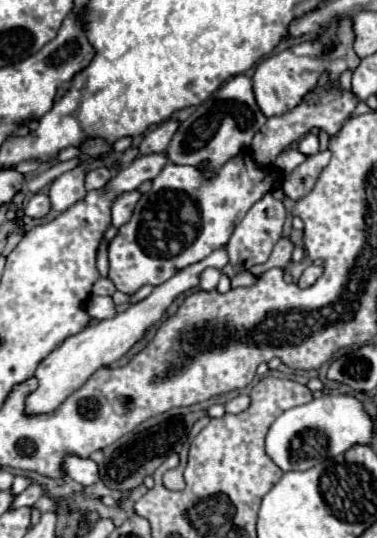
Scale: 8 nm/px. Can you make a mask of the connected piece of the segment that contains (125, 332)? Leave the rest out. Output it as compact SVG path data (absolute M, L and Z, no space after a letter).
M221 247L217 251L213 251L207 259L195 263L195 265L189 265L181 271L177 271L171 279L167 279L163 285L157 285L153 289L153 293L139 301L139 303L133 303L129 305L125 311L121 311L119 315L111 317L111 319L105 319L105 321L99 321L83 331L79 331L77 335L71 335L67 337L57 349L53 349L39 365L37 365L37 371L35 371L35 379L37 379L37 389L31 391L27 397L25 397L25 415L41 415L41 413L51 413L55 411L73 391L77 391L97 369L101 367L107 367L111 365L113 361L121 359L141 337L143 333L153 325L157 323L167 307L173 303L173 299L181 293L185 293L187 289L193 289L199 285L199 273L205 269L205 267L219 267L223 269L227 265L229 257L227 257L227 249Z

